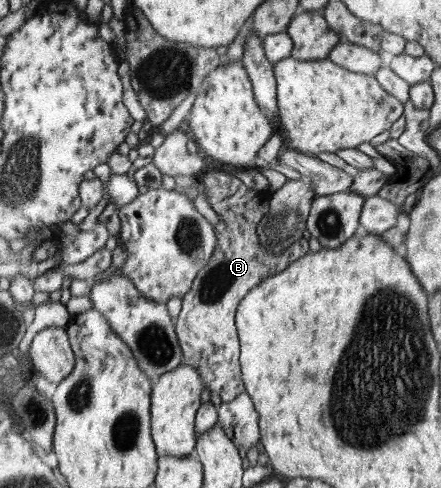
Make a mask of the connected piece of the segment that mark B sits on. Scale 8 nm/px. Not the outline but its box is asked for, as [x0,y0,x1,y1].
[174,171,310,402]

